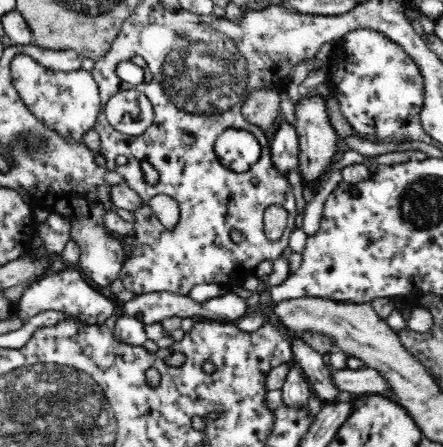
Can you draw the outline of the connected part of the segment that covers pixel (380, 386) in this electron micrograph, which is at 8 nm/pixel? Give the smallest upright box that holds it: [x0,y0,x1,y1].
[332,368,397,401]

